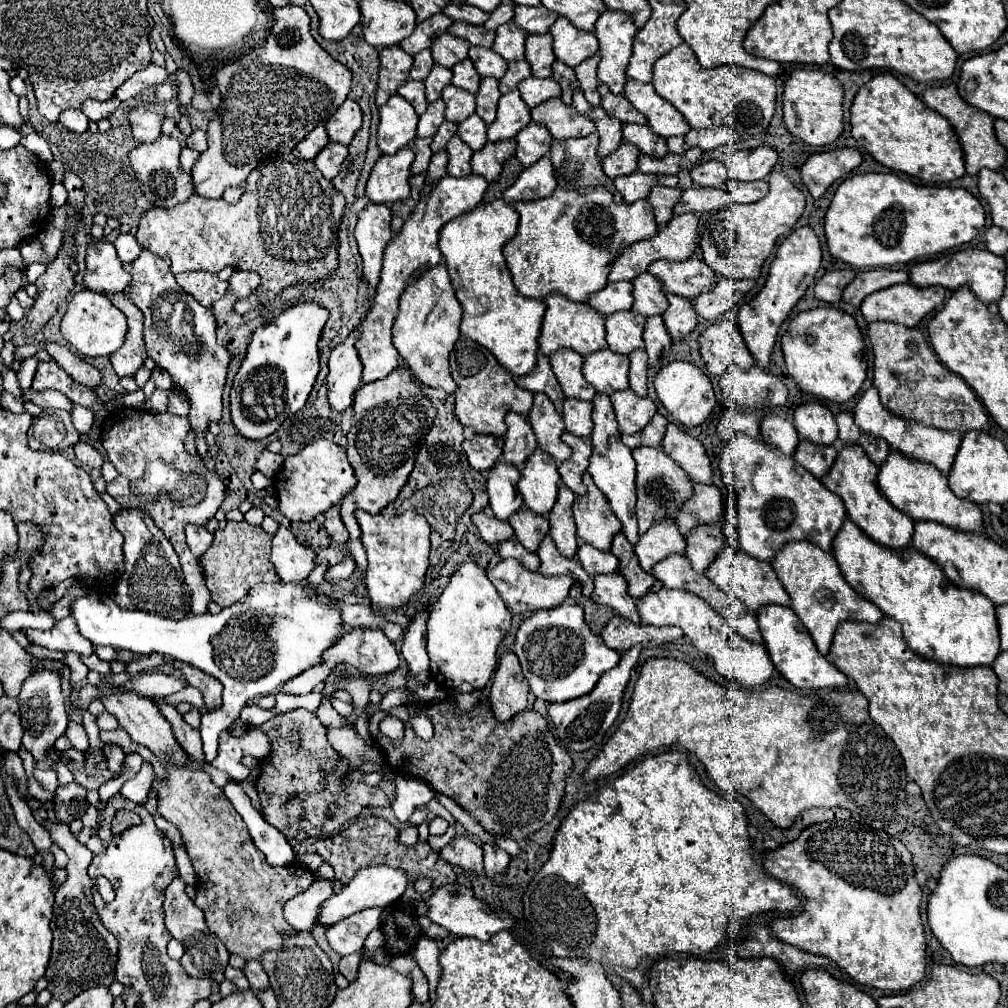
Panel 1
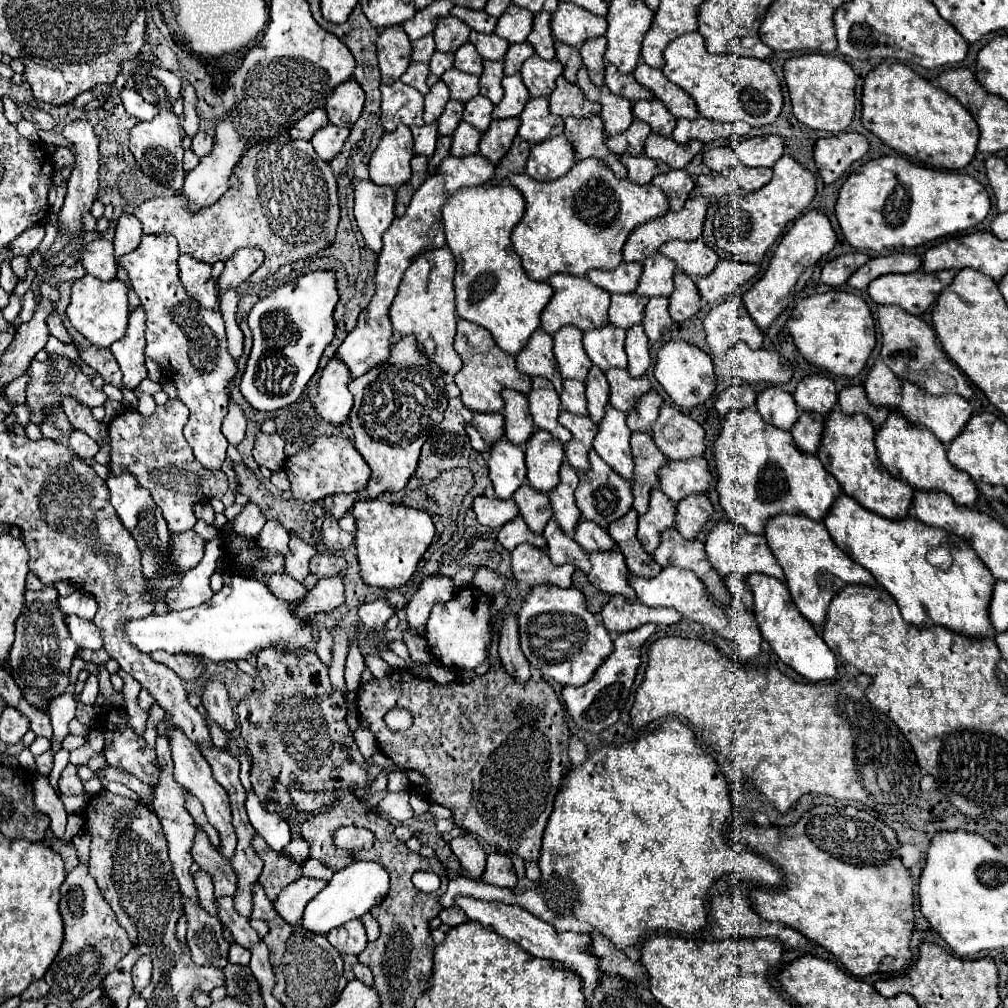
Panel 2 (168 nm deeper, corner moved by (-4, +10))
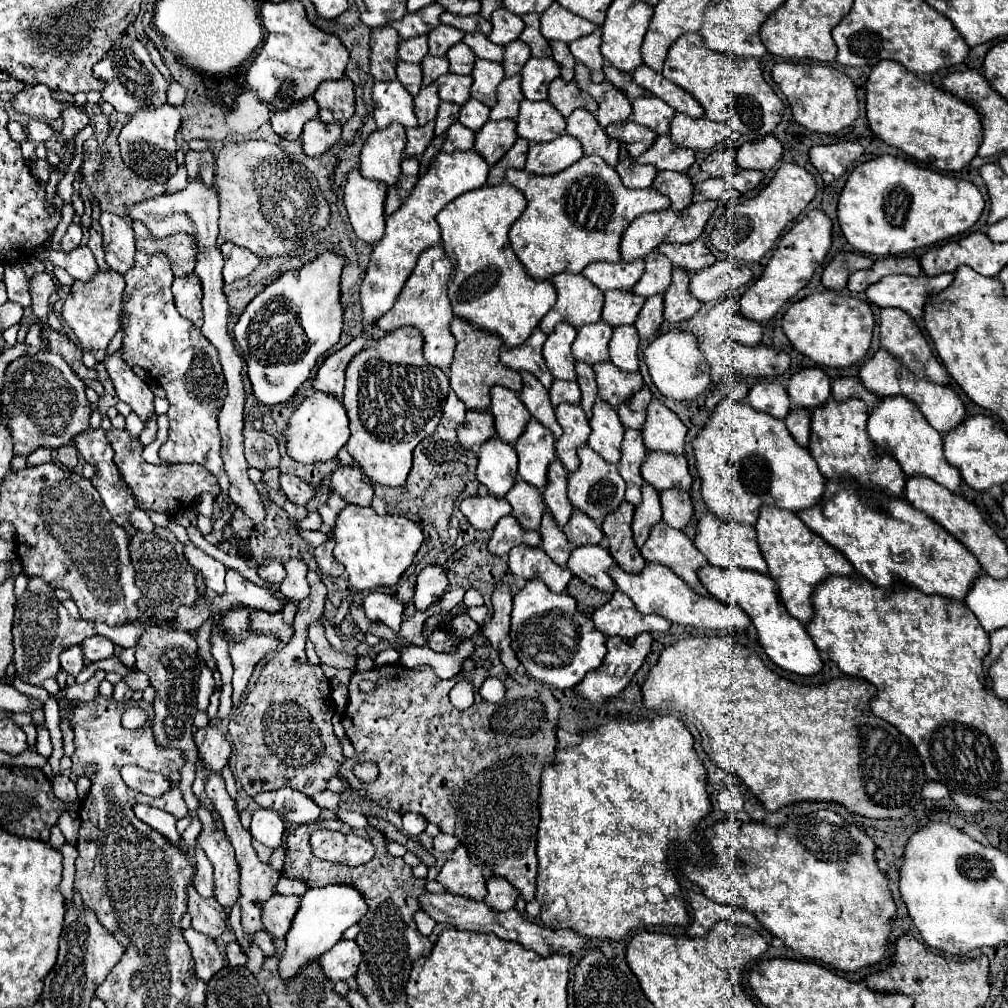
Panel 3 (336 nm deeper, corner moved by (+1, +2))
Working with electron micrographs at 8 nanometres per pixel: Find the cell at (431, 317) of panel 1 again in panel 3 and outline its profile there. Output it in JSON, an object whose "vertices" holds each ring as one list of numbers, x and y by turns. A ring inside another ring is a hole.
{"vertices":[[434,245,426,251,422,251,420,259,412,271,412,277,406,281,396,303,376,323,386,333,394,331,398,327,404,327,404,325,412,325,412,327,420,329,424,335,426,361,430,361,430,365,440,367,444,371,448,371,448,367,452,363,452,353,454,353,454,337,450,333,450,321,452,321,454,313,452,313,448,293,446,293,450,273,452,273,452,263,440,245]]}

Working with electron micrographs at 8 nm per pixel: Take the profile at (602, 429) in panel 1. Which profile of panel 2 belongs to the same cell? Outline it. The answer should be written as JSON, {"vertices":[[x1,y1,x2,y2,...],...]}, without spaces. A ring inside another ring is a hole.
{"vertices":[[591,367,587,383,585,383,587,391,587,409,589,409,589,417,599,423,601,417,605,415,605,407,609,405,609,383,603,375,603,371,599,371,599,367]]}

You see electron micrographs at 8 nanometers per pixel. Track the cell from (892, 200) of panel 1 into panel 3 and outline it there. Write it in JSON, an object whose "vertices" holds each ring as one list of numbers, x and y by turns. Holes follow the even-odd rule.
{"vertices":[[880,155,850,173,838,201,838,223,854,249,886,257,956,237,978,221,982,209,984,199,974,183,918,167,904,157]]}

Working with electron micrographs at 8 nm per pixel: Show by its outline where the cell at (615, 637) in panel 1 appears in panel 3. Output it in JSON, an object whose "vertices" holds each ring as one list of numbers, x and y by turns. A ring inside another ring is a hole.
{"vertices":[[620,589,614,591,614,597,594,611,592,621,596,629,600,629,606,637,622,635,622,637,636,637,644,631,668,631,672,625,668,619,658,615,642,615,636,611,630,597,626,597]]}

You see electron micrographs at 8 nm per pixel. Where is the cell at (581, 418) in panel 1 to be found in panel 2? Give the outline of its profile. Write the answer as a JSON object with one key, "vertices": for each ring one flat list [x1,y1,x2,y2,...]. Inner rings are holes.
{"vertices":[[565,379,563,381,563,393,561,393,561,405,569,413,587,415,585,383,581,383,577,379]]}

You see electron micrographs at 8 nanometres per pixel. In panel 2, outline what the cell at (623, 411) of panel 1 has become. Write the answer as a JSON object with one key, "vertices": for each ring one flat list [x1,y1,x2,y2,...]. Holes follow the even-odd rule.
{"vertices":[[609,369,605,377,611,385,609,403,623,413,629,413,639,403,639,397,651,391,651,383,645,375,639,379,633,379,627,373,627,369]]}

